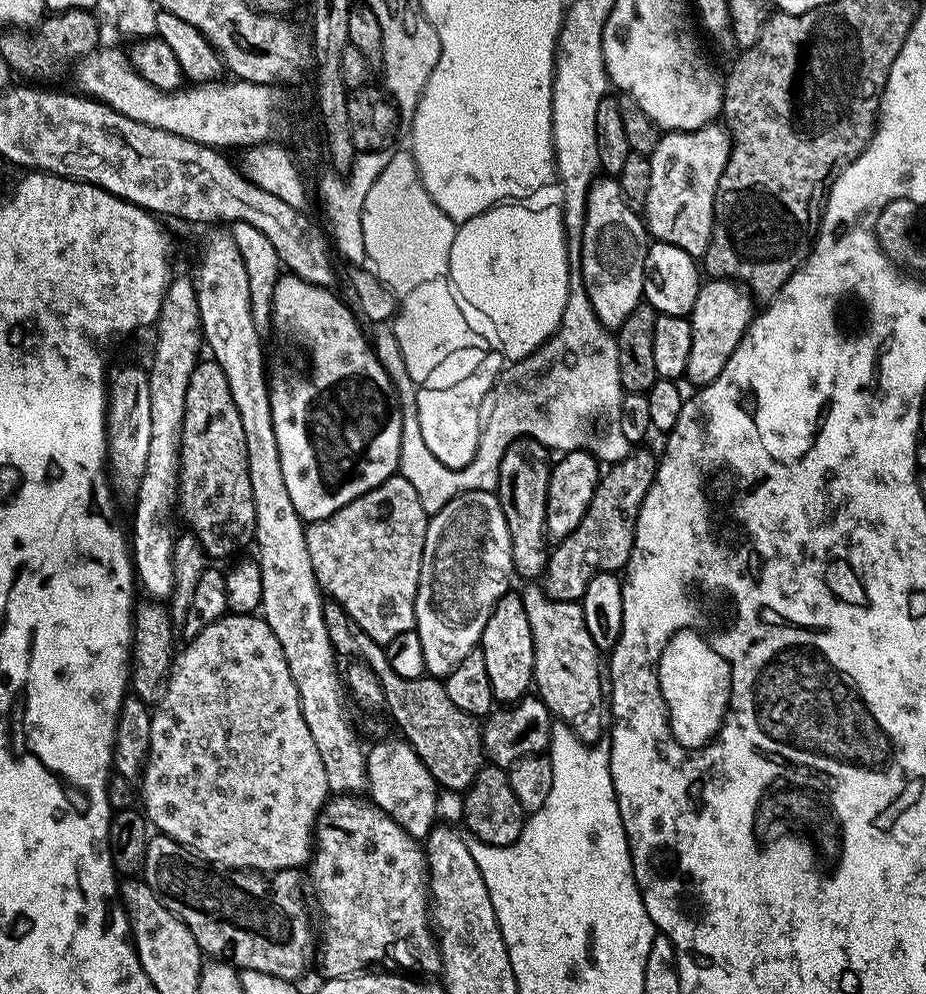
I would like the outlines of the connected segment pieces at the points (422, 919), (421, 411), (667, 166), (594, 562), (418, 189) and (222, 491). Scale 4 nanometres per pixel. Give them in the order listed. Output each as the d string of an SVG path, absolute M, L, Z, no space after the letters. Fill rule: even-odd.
M336 794L325 803L320 810L320 816L316 819L316 831L314 833L315 851L310 857L310 863L306 871L312 879L312 888L316 891L316 904L320 907L320 912L324 915L324 929L320 932L320 968L325 973L325 977L333 976L351 976L354 972L367 969L375 960L383 958L387 952L392 952L396 948L396 960L406 967L421 968L424 972L437 971L438 968L438 941L434 935L434 929L430 923L430 893L428 890L428 865L421 841L415 840L390 814L386 814L381 808L367 799L361 798L356 794Z
M490 355L480 361L469 375L449 387L417 387L416 417L421 427L426 450L430 450L442 466L448 468L464 468L470 464L478 450L479 438L482 435L483 399L496 380L504 371L506 362L498 355Z
M713 122L693 132L665 131L650 157L650 194L642 209L642 219L653 241L686 250L694 258L702 258L710 246L716 219L716 191L730 158L732 137L723 123Z
M640 446L628 456L620 456L617 464L609 472L607 469L601 475L598 486L594 490L594 498L590 498L590 506L586 506L586 514L582 514L582 522L578 522L576 529L549 551L542 587L551 600L579 601L590 580L599 572L619 573L627 565L628 559L632 556L640 507L656 477L657 453L647 452L646 449L647 447Z
M393 151L363 202L362 232L365 257L370 264L374 264L372 268L379 281L394 295L403 296L409 290L425 283L429 277L440 275L440 272L444 272L450 240L456 230L455 221L438 209L422 186L411 151Z
M211 358L201 359L190 374L190 386L186 390L186 406L180 439L180 490L178 512L184 515L191 535L204 548L209 557L232 556L239 548L253 543L256 535L254 522L254 493L250 490L250 474L246 462L246 434L242 434L242 418L238 418L238 406L230 394L230 382L222 374L222 366Z

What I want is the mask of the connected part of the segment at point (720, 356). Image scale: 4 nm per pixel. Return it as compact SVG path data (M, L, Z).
M708 278L698 290L698 298L694 298L694 306L690 313L692 321L692 341L690 342L690 362L686 362L684 376L696 388L705 388L722 370L726 370L726 362L730 362L730 354L738 346L754 319L752 312L753 297L747 287L734 280L718 280Z

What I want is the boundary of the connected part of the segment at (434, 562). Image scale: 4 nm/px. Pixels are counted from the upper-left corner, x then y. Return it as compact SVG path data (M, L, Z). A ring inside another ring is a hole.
M474 490L473 492L458 493L452 500L446 502L429 519L426 530L426 546L422 550L422 570L420 571L420 581L418 582L418 594L416 595L416 626L414 631L422 642L422 658L424 659L424 671L433 678L443 678L470 654L470 650L477 647L480 642L480 635L486 630L486 622L494 610L494 606L503 597L509 595L508 583L514 580L514 569L512 567L512 547L510 546L510 530L506 526L506 514L502 514L502 502L495 491L483 492Z

